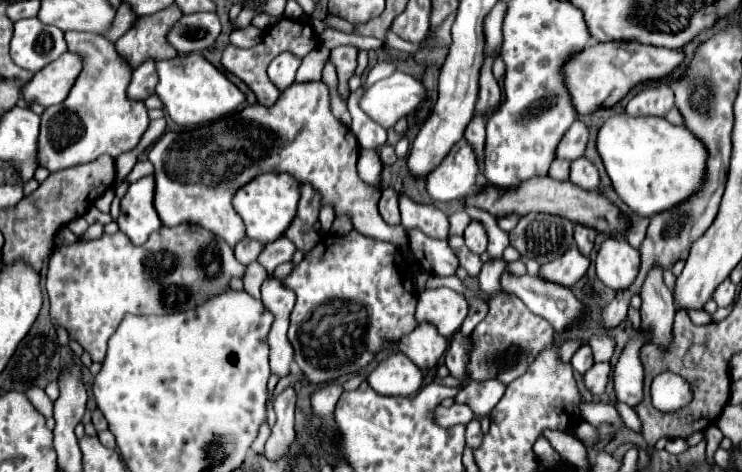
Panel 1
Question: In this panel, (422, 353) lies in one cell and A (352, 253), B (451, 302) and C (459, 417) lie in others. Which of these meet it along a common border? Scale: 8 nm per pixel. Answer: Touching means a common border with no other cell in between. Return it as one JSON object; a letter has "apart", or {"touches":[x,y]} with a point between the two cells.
{"A":{"touches":[406,333]},"B":{"touches":[435,327]},"C":"apart"}

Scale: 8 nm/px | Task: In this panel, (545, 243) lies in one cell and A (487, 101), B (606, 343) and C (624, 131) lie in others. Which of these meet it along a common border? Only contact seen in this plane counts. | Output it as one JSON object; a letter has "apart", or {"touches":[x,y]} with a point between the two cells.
{"A":"apart","B":"apart","C":"apart"}

